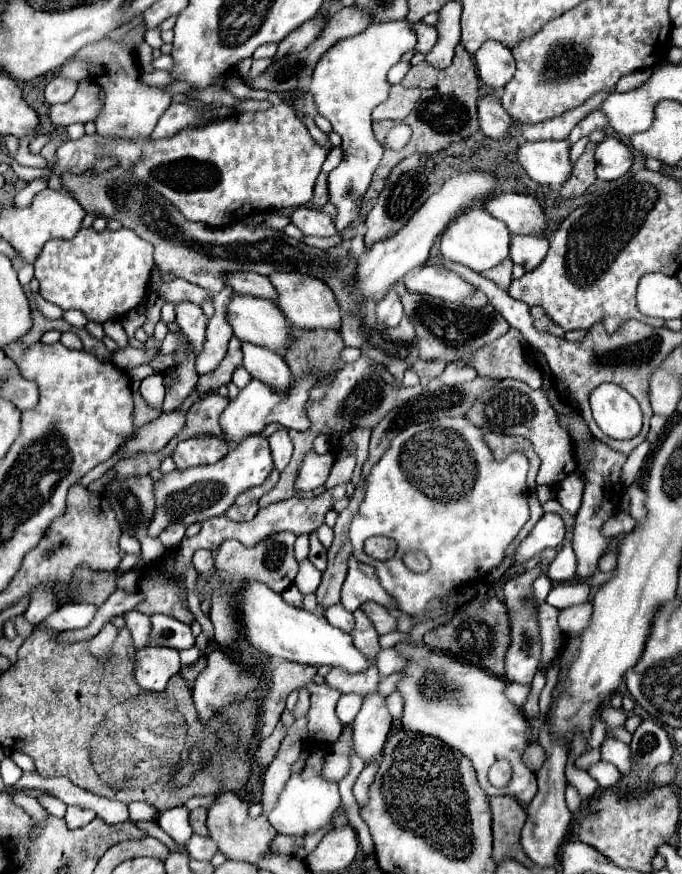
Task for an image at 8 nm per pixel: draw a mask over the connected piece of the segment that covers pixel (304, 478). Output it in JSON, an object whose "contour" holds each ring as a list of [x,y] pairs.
{"contour":[[[307,452],[299,466],[297,478],[295,478],[295,490],[307,492],[307,490],[315,490],[315,488],[323,486],[331,472],[333,462],[335,462],[335,456],[331,452],[327,452],[327,454]]]}

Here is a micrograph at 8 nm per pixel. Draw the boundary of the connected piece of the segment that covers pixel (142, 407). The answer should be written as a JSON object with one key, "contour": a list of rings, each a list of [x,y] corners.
{"contour":[[[135,392],[133,396],[135,396],[135,414],[133,414],[133,424],[135,424],[135,432],[137,432],[137,428],[141,428],[143,424],[147,424],[151,418],[157,418],[157,416],[161,414],[161,410],[151,410],[151,408],[147,408],[147,404],[145,404],[145,400],[141,398],[139,392]]]}

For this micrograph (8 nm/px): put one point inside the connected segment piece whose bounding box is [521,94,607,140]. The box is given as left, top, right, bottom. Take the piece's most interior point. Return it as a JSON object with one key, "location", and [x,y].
{"location":[560,127]}

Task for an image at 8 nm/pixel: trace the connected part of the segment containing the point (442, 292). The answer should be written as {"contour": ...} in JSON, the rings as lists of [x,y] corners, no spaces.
{"contour":[[[423,266],[417,272],[409,272],[401,282],[409,292],[419,292],[447,302],[461,302],[475,292],[471,284],[441,266]]]}

